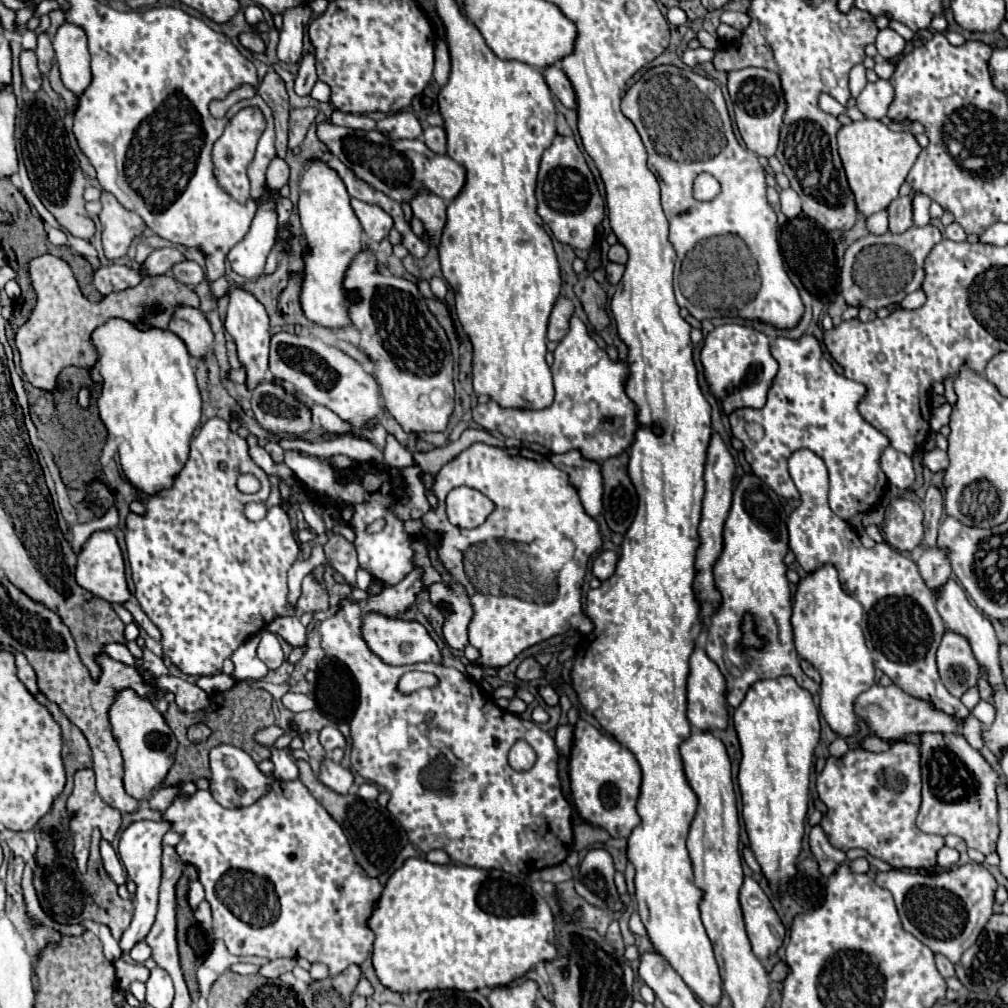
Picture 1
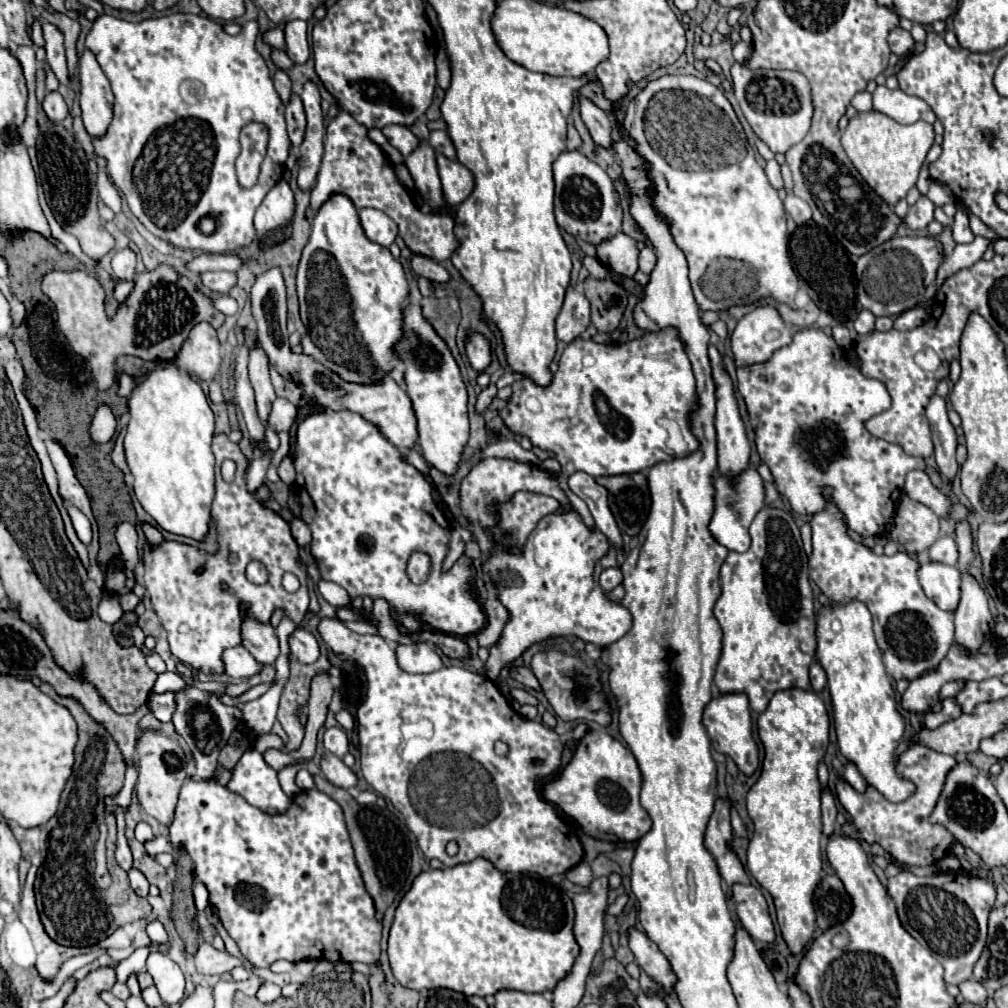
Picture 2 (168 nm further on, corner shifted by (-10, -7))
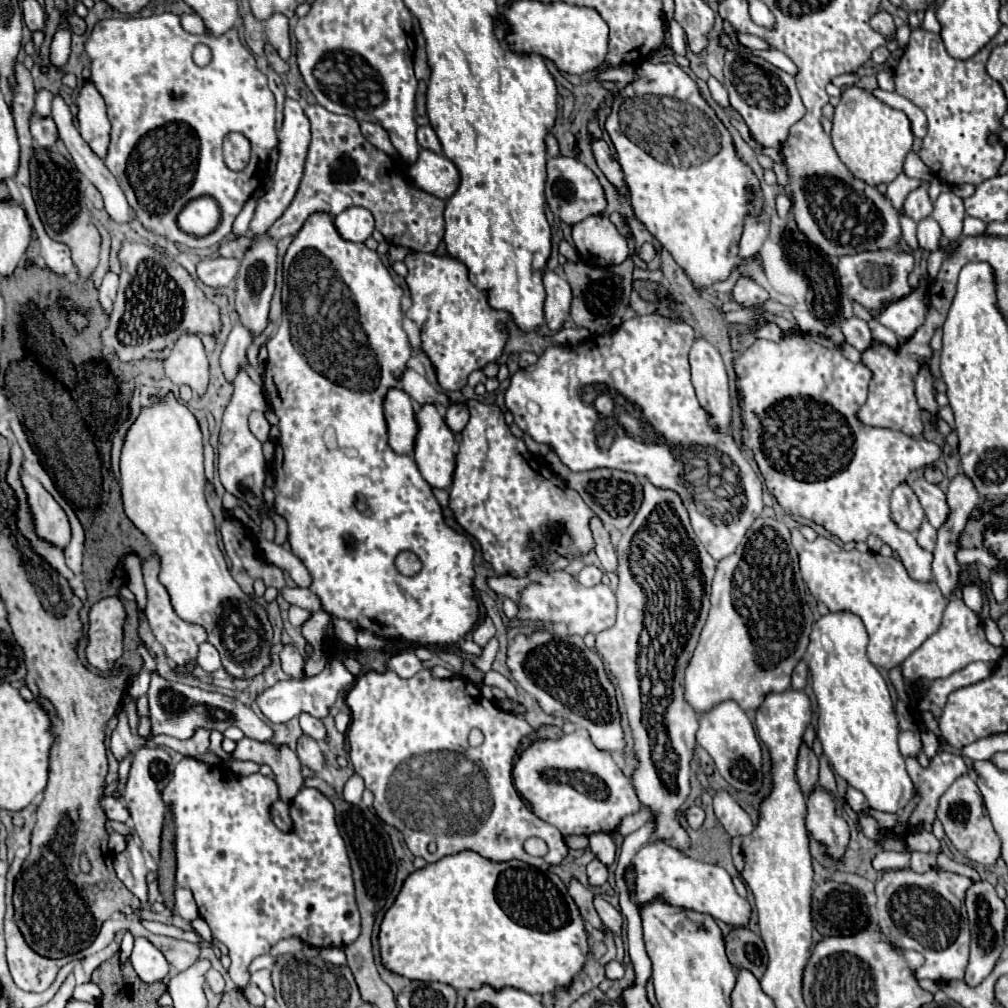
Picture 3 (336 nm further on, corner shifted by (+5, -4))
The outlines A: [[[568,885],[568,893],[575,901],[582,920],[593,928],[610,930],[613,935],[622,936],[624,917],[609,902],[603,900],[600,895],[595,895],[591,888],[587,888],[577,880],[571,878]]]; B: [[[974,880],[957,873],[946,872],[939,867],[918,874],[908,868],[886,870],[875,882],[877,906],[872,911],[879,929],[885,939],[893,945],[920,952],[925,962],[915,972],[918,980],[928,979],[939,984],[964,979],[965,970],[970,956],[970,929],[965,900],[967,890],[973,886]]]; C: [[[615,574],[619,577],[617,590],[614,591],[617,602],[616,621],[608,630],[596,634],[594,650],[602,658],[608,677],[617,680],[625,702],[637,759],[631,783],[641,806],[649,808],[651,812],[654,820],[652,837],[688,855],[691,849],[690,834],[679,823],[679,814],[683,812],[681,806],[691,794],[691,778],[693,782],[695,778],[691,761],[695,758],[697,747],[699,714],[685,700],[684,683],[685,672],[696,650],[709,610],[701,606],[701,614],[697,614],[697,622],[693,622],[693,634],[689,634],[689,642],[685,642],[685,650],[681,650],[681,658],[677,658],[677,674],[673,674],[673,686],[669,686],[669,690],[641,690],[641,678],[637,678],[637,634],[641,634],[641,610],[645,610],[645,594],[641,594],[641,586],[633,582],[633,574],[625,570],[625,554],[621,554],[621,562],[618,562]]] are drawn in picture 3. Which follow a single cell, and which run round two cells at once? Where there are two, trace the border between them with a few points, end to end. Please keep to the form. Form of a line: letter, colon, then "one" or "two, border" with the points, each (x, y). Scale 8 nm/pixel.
A: two, border (594, 894), (594, 909), (603, 927)
B: one
C: one

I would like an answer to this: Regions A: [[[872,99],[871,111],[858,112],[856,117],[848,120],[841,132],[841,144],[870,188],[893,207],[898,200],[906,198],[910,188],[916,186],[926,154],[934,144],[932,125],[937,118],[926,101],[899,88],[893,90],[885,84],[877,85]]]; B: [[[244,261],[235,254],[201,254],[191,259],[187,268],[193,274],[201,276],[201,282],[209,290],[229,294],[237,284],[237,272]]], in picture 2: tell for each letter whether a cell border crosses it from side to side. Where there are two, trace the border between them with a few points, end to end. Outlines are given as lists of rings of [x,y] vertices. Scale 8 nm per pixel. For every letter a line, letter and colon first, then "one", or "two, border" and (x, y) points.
A: two, border (873, 109), (888, 114), (897, 122), (911, 123), (916, 120), (926, 120), (932, 124)
B: two, border (236, 272), (213, 270), (199, 274)

